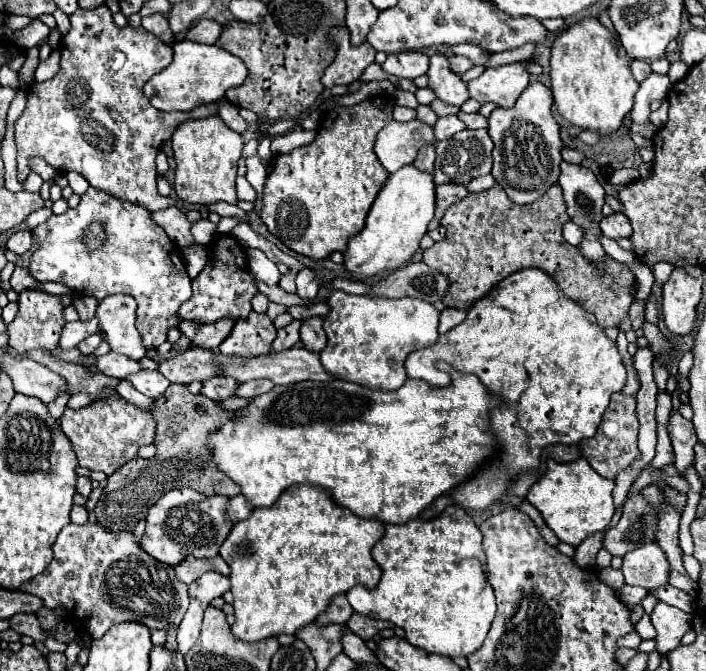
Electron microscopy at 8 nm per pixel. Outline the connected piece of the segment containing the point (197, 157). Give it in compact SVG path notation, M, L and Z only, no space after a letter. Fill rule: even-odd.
M217 115L185 121L173 133L173 157L175 157L175 191L187 203L213 205L217 201L235 203L235 179L237 179L237 161L241 157L245 141L239 133L231 131Z

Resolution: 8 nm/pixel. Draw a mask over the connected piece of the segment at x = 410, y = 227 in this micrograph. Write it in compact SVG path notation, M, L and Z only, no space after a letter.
M415 165L401 167L397 173L389 175L373 201L363 231L349 241L343 253L347 271L355 277L371 277L385 269L399 269L419 249L419 241L427 233L431 217L435 217L433 173L425 173Z

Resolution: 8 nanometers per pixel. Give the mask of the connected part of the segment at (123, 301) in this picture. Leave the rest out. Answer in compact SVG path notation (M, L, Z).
M111 295L99 303L95 317L99 319L99 331L107 339L111 351L139 361L147 351L135 329L135 309L133 297Z

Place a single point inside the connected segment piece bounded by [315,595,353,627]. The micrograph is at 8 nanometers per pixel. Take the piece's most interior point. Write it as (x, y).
(339, 611)

